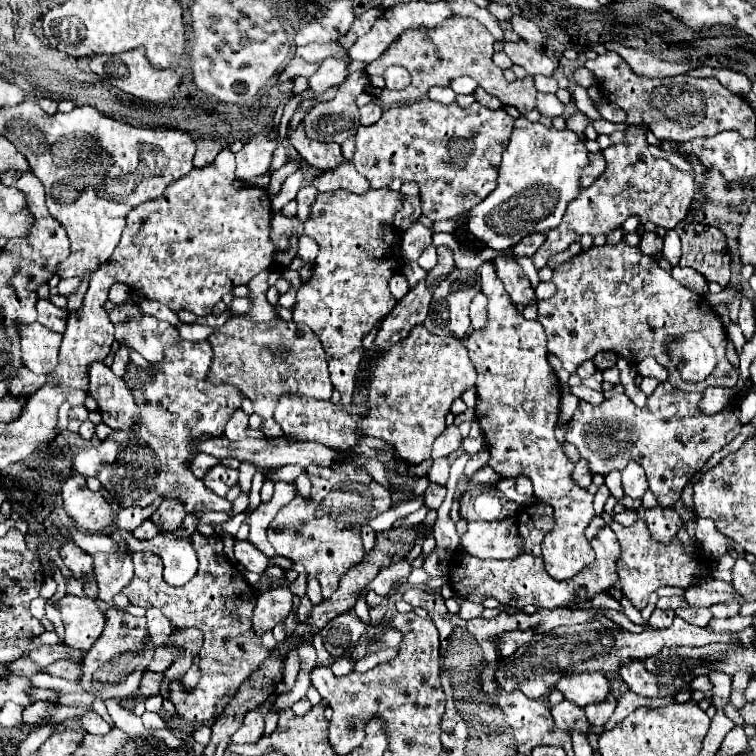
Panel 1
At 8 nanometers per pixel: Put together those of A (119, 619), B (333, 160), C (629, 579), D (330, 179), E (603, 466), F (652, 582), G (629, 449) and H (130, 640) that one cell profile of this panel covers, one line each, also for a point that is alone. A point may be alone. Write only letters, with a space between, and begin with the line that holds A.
A H
B
C F
D
E G

